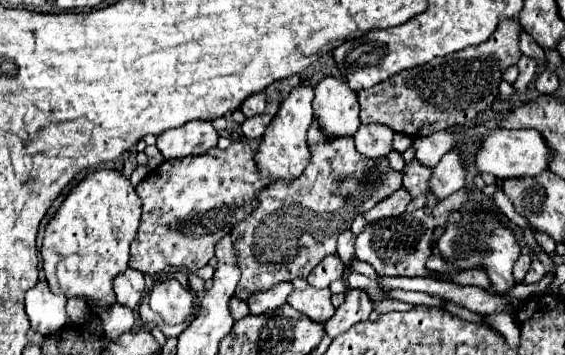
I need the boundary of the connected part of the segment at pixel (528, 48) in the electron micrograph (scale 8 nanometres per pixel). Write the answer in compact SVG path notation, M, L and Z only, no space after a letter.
M522 31L520 33L520 49L522 49L522 53L524 55L528 55L528 57L532 57L532 59L536 59L538 63L546 63L546 57L544 57L544 49L526 33L526 31Z

